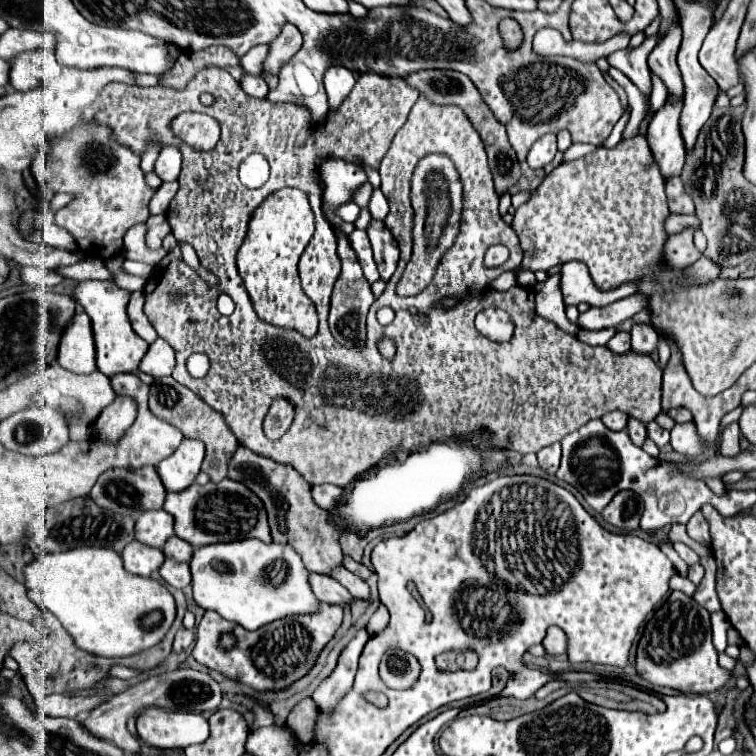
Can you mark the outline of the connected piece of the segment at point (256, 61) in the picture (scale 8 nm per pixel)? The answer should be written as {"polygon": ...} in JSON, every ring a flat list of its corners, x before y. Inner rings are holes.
{"polygon":[[262,44,262,46,252,48,246,56,242,56,242,58,240,58,242,70,244,70,246,74,252,74,252,76,260,74,260,72,262,72,262,62,264,62,264,58,266,58,266,50,268,50,268,46]]}

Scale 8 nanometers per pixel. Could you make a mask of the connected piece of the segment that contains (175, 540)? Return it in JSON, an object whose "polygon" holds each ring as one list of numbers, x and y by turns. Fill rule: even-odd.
{"polygon":[[172,536,172,538,168,538,168,542,164,544,164,554,168,556,168,558,172,558,172,560,176,560,176,562,190,562,192,560,192,552,194,552,194,548,188,544,188,542,184,542,184,540,180,540,178,536]]}

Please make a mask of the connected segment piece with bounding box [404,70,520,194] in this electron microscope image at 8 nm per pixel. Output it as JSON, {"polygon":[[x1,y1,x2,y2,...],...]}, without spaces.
{"polygon":[[420,70,420,72,410,74,404,80,412,88,416,88,422,96,426,96,432,104,440,104,440,106,452,104,452,106,460,106,466,112,466,116,470,118,472,126,476,128,476,132,480,134,480,138,486,146,486,154,488,154,488,162,490,162,490,170,494,174,494,184,496,184,498,194,504,194,506,190,510,190,510,186,516,184,516,180,520,178,520,166,518,166,518,160,516,160,516,152,512,152,512,146,508,144,506,128,490,112,484,98,474,88,474,82,468,76,464,76,460,72,454,72,454,70]]}

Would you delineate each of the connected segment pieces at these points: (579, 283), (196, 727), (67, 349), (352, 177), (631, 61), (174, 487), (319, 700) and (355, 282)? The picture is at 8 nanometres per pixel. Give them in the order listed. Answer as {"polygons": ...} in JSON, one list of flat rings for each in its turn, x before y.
{"polygons":[[[568,262,562,266,562,294,566,304,588,302,590,306,606,306,634,292,636,284,622,284,612,292,600,292,592,284,592,276,588,276,588,266,584,262]],[[148,708,138,716,138,736,156,748,174,750,200,744,208,738,208,722,204,716,182,710]],[[78,312,64,330,58,348,58,364,74,374,96,370,96,344,88,314]],[[326,156,322,158,320,162,320,176,322,180,326,182,326,190,324,190,324,210,326,210,326,216,332,224,338,224,344,232,352,232,354,226,352,224,346,224,342,222,338,216,334,216,334,208,338,208,340,204,348,202,352,192,362,184,366,182,366,174,364,170,360,170,358,166,342,160,342,158,332,158,332,156]],[[658,34,654,36,654,38,646,38,638,48,624,48,624,50,616,50,616,52,612,52,610,56,606,56,606,60,608,60,608,64,610,66,614,66,614,68,618,68,624,76,628,76,638,88,640,88,640,92,644,94,644,98,646,98,646,116,644,116,644,120,640,122,640,128,638,128,638,134,642,134,642,136,646,136,646,132,648,132,648,124,650,124,650,120,652,120,652,104,650,104,650,94,652,94,652,84,650,84,650,70,648,70,648,64,646,64,646,60,648,60,648,52,652,52,652,48,656,46,656,38,658,38]],[[184,438,178,450,156,466,168,492,180,492,196,480,204,460,204,452,206,448,202,442]],[[366,628,358,630,356,636,342,648,334,672,326,680,322,680,320,686,316,688,312,698,322,712,332,712,336,702,350,690,350,686,354,682,356,668,358,668,360,652,362,652,364,644,368,642,368,638,370,636,368,636]],[[334,228,338,236,338,256,342,260,342,274,334,286,332,292,332,304,330,304,330,332,332,336,344,346,344,348,354,348,360,350,364,348,364,338,366,338,366,312,370,304,374,302,374,296,370,292,370,284,362,274,362,268,356,260,356,252,352,250,352,244,348,240,348,234,340,232,340,228]]]}

